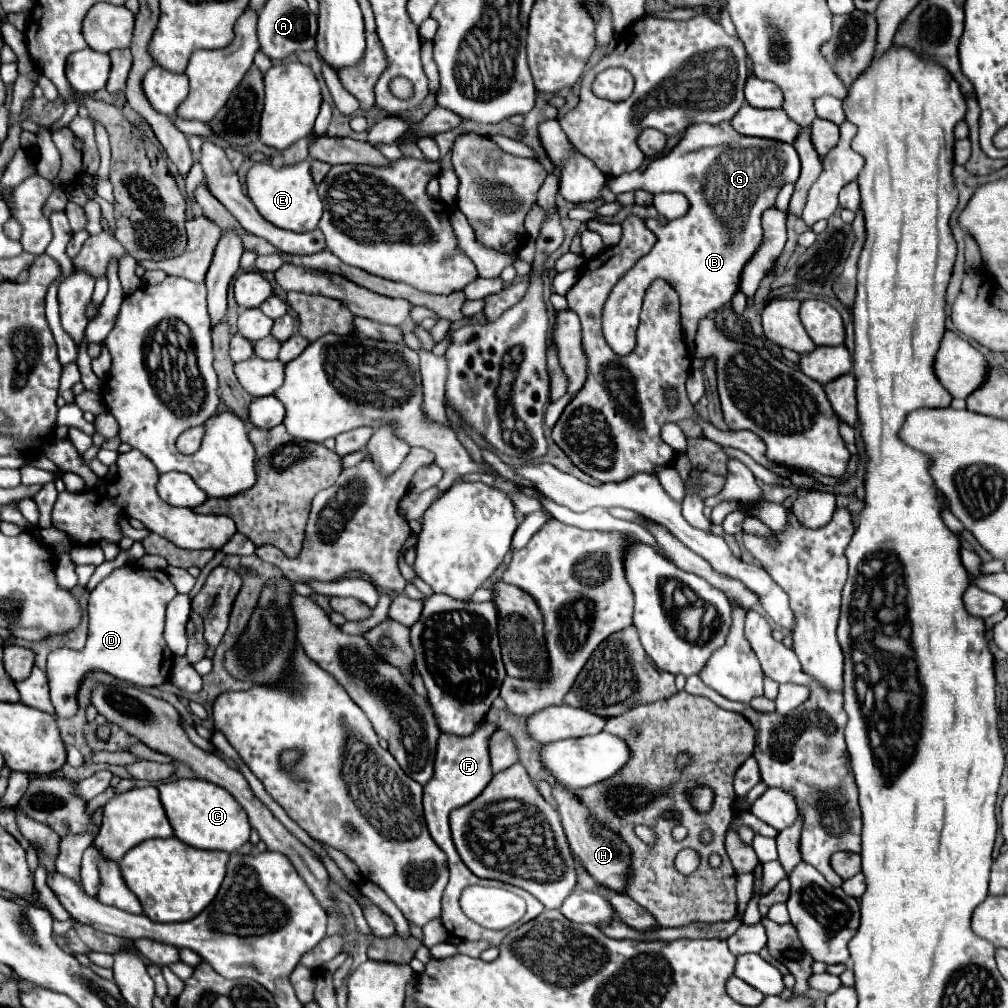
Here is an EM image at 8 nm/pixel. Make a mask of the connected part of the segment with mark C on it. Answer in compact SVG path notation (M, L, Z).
M174 780L158 786L160 800L174 828L174 836L182 842L202 850L224 850L228 854L238 852L250 840L250 822L244 808L234 796L206 780Z

